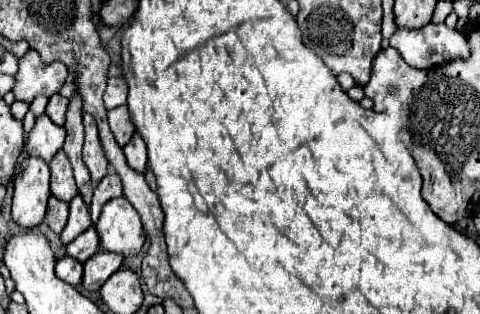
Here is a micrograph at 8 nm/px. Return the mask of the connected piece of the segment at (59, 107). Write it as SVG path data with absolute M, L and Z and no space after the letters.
M55 94L55 96L49 98L49 104L47 104L45 114L47 114L55 124L63 126L63 124L65 124L65 110L67 110L67 104L69 104L67 98L63 98L61 94Z

